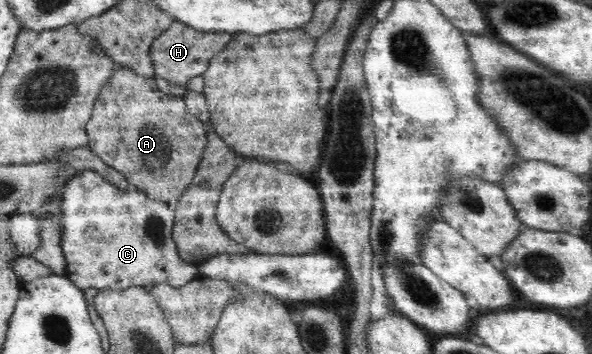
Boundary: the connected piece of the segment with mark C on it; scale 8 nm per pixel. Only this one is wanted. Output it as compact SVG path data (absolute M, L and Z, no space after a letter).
M94 170L76 173L63 189L62 206L62 253L66 257L66 277L76 287L126 290L133 286L151 288L157 284L169 284L174 288L186 286L201 276L199 266L185 262L178 253L178 247L172 237L174 212L164 201L150 199L138 189L118 193L112 184Z

